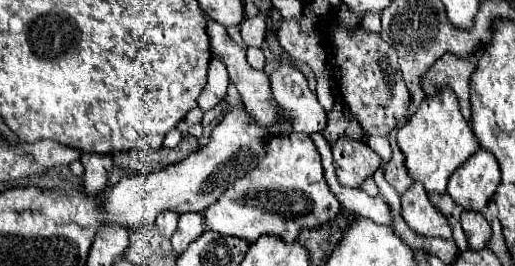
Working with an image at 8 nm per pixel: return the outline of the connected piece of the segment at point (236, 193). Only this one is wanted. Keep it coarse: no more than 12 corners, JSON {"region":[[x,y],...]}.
{"region":[[308,134],[272,136],[204,210],[210,230],[290,244],[340,204]]}

